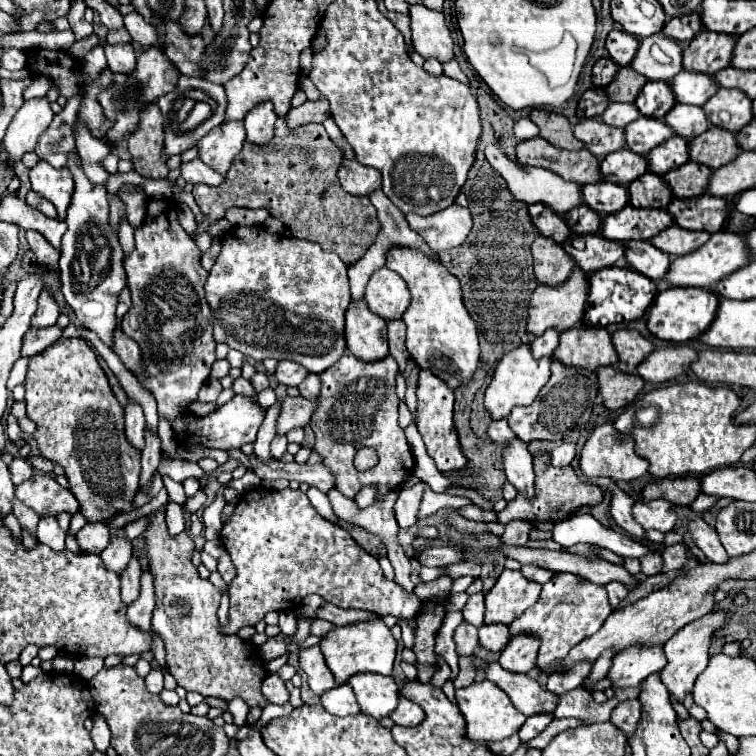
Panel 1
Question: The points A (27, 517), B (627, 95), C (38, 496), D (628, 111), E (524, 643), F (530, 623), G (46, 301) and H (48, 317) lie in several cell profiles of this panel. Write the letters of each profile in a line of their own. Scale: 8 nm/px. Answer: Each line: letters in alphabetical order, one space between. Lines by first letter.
A
B
C
D
E
F
G H

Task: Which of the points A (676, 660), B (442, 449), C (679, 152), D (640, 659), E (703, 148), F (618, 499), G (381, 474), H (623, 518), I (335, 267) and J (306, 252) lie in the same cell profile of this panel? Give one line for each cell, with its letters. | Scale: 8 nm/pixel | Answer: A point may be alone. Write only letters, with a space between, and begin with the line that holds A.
A
B
C
D
E
F H
G
I J

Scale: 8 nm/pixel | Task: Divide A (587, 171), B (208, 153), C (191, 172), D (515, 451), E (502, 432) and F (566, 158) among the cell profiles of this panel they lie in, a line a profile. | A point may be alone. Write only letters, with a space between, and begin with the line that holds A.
A F
B
C
D
E

